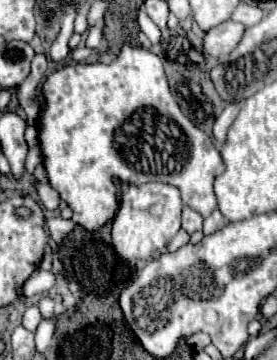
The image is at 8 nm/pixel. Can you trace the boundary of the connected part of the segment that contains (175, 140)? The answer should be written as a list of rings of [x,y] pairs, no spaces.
[[[125,44],[111,64],[73,64],[53,72],[45,80],[43,96],[45,108],[37,126],[43,148],[43,164],[51,186],[73,210],[75,224],[87,230],[99,230],[115,216],[117,202],[109,202],[111,196],[101,196],[101,176],[111,184],[113,178],[129,184],[173,184],[181,190],[183,202],[197,210],[203,218],[207,218],[217,208],[213,180],[225,170],[225,164],[211,138],[193,126],[177,106],[163,72],[163,62],[157,54]]]

